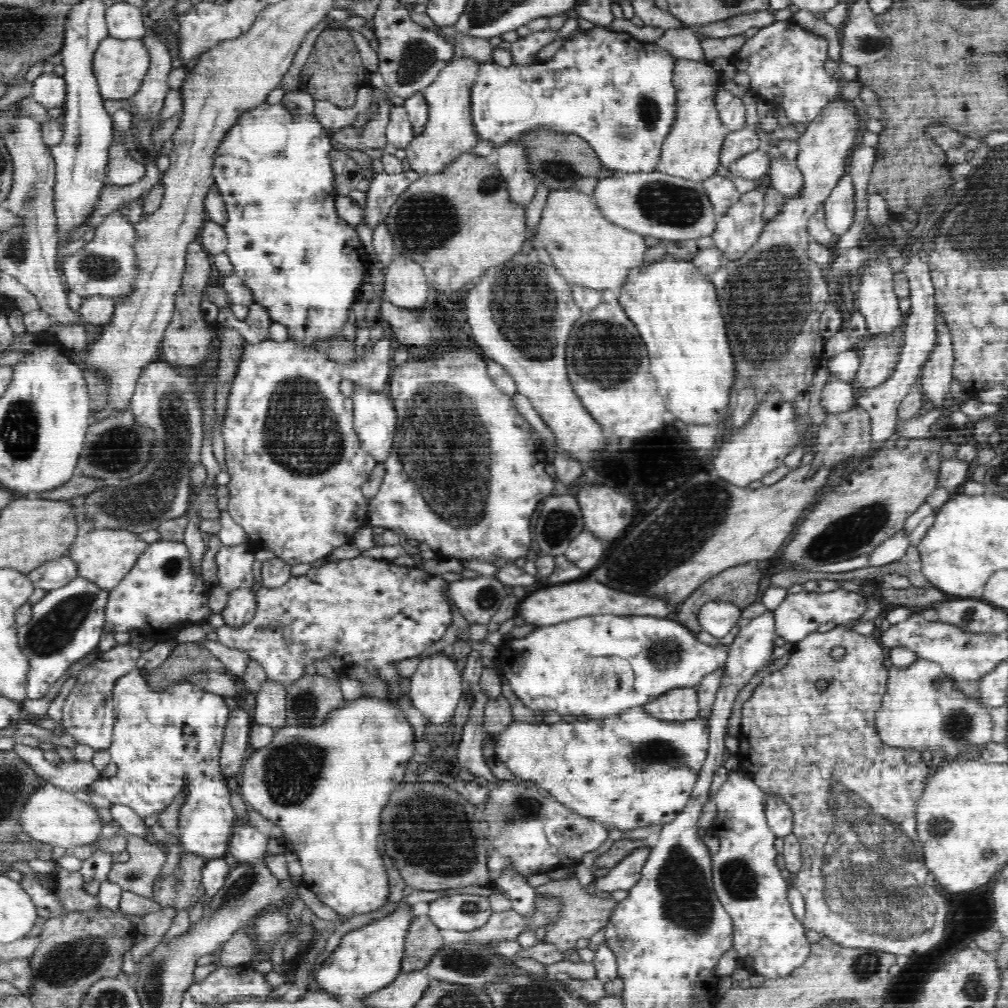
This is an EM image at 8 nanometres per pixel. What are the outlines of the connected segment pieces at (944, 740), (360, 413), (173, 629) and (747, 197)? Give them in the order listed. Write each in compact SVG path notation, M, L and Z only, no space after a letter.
M917 658L906 667L890 667L881 708L876 716L878 732L894 748L918 748L918 751L927 748L931 754L942 749L946 753L943 762L950 762L966 749L984 750L985 744L992 740L990 708L959 690L943 674L942 667L931 660Z
M342 382L342 393L353 400L353 418L355 431L358 434L361 448L364 448L377 462L385 464L390 454L393 438L397 431L397 413L391 398L387 392L365 391L356 389L352 382Z
M159 540L150 543L130 572L109 592L103 630L106 636L138 630L142 637L176 634L190 618L211 616L206 584L200 574L190 570L189 548L181 541Z
M760 188L751 190L741 195L736 204L727 208L726 214L717 219L715 231L711 234L715 247L723 252L724 260L738 260L745 255L745 252L758 240L759 234L766 224L763 219L765 205L765 191Z

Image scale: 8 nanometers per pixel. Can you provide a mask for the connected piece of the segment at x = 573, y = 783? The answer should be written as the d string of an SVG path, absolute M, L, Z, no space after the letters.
M644 707L629 708L624 712L615 714L614 716L607 716L603 719L581 718L575 722L559 721L555 724L546 724L540 720L537 724L512 720L505 728L505 731L496 740L494 757L502 761L502 764L506 764L506 768L509 768L514 776L527 779L534 783L535 786L548 790L552 797L559 803L568 807L568 809L572 809L585 818L596 820L606 827L608 831L611 830L611 828L616 828L628 834L628 831L636 829L637 827L647 827L650 824L660 824L662 826L664 826L664 824L670 824L670 822L674 821L675 817L682 812L684 806L688 804L693 793L694 785L698 780L699 772L702 770L707 757L709 745L709 728L707 724L708 721L700 717L688 721L670 722L667 720L660 720L658 717L654 718L650 713L647 713Z

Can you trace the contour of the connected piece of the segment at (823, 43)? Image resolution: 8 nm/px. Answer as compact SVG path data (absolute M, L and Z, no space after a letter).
M776 21L774 24L770 24L768 26L764 26L759 28L758 32L754 34L752 37L748 37L745 40L744 46L735 52L735 54L731 57L732 63L735 66L737 71L746 72L750 78L750 88L754 90L756 96L759 100L767 101L773 107L780 106L784 108L785 114L789 117L792 123L790 124L804 124L809 125L815 117L819 115L819 112L826 106L827 100L832 100L834 96L838 95L841 92L842 86L840 86L840 81L836 79L836 77L832 77L832 75L828 75L828 71L826 71L826 60L828 60L828 45L829 39L826 36L822 36L820 33L813 33L807 29L803 29L801 25L795 24L792 21Z

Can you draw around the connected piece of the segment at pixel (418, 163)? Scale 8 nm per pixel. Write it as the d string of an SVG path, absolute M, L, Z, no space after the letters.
M453 57L438 76L422 90L428 103L426 128L404 148L411 169L419 176L440 174L462 153L473 149L481 138L473 123L471 88L477 79L480 64L473 58Z

